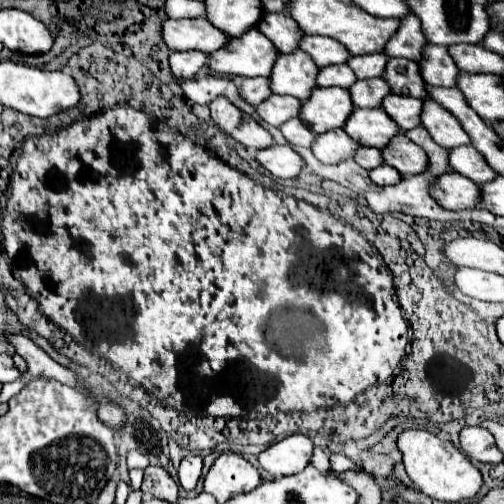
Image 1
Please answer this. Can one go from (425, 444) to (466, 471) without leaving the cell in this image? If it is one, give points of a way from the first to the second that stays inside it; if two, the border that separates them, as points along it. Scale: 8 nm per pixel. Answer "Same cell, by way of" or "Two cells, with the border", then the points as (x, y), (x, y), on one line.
Same cell, by way of (459, 467)

